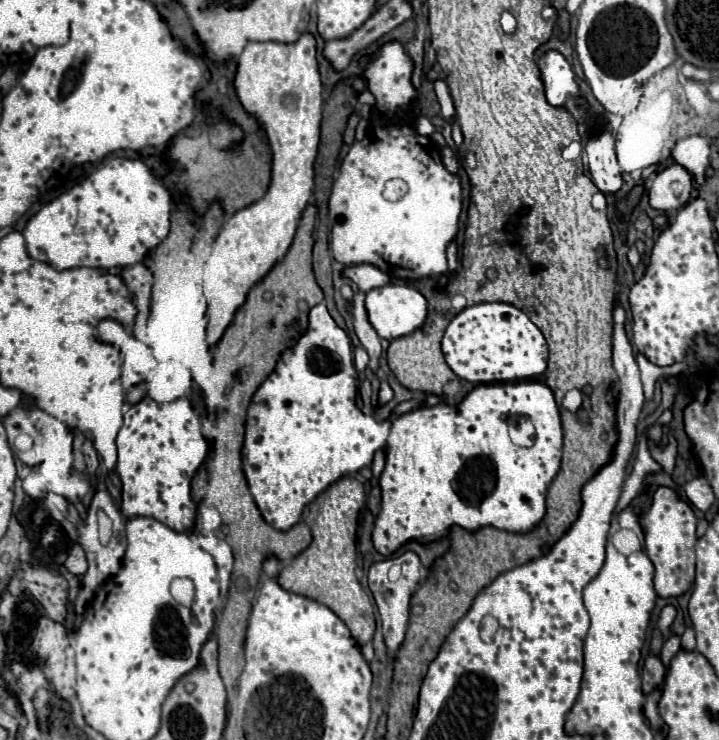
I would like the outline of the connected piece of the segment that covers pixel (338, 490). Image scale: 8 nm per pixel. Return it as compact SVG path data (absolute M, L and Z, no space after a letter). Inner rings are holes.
M342 477L332 483L326 491L322 491L310 505L306 505L302 513L302 521L312 531L312 545L304 549L298 557L292 559L290 565L282 567L278 575L278 583L286 591L296 591L298 595L308 595L308 599L316 599L326 607L332 607L340 619L344 619L346 627L352 631L352 637L358 645L366 645L376 629L374 609L364 593L362 585L356 578L356 529L360 523L362 510L366 506L365 487L354 477Z

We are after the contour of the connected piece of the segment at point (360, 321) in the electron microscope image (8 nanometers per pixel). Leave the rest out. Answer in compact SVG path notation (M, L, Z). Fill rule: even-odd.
M356 291L352 297L352 317L354 317L354 331L362 343L362 347L368 351L370 355L370 367L376 371L378 369L378 359L380 359L380 337L376 335L374 327L368 321L368 313L364 307L364 291Z

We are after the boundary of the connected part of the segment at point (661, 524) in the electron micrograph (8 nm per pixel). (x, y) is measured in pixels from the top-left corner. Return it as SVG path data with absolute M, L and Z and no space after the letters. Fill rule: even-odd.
M658 487L650 509L642 515L646 533L646 553L654 563L654 589L660 597L678 597L694 583L694 545L696 545L696 517L692 507L680 501L678 493L668 487Z

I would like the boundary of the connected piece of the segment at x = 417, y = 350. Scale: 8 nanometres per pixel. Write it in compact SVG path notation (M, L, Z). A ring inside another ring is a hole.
M436 313L436 319L422 325L420 329L416 329L412 335L406 335L404 339L394 339L388 347L388 365L390 371L396 371L396 379L410 391L424 391L424 393L436 393L440 395L446 403L456 405L462 401L462 397L466 395L462 391L464 381L454 375L454 371L446 365L442 349L440 349L440 339L444 335L444 325L446 321L440 319L440 315Z

